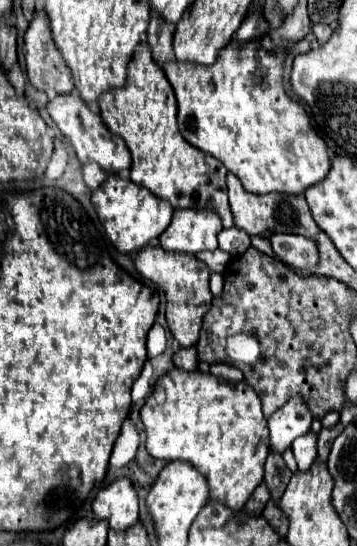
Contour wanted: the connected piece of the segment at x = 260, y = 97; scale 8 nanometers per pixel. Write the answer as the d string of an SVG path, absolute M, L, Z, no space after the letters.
M248 44L248 48L244 48L244 52L236 52L232 46L224 48L224 52L220 52L220 60L212 66L212 68L192 68L192 64L180 64L178 60L172 60L172 64L168 64L168 68L164 68L166 72L166 78L168 82L172 84L174 88L174 94L176 94L176 100L178 100L178 128L180 128L180 134L198 150L202 152L208 152L212 154L214 158L218 158L228 172L236 174L238 180L242 182L242 186L246 188L246 192L252 192L252 194L270 194L270 192L284 192L284 194L290 194L290 196L300 196L304 194L310 186L322 182L328 172L330 172L330 158L328 158L328 146L326 142L314 132L314 128L310 126L310 120L306 116L306 110L300 102L292 100L286 96L284 92L284 86L282 86L282 52L284 48L280 48L280 52L266 52L262 50L260 44Z

